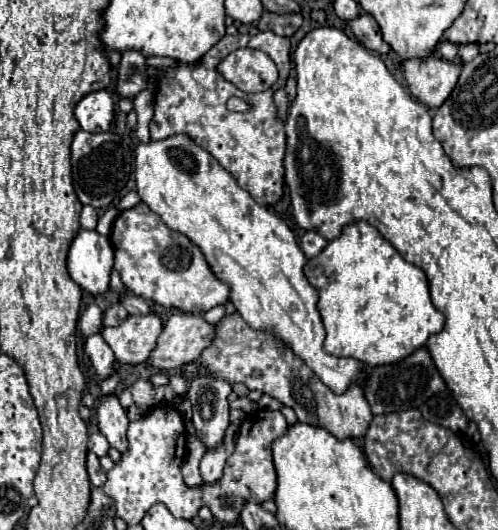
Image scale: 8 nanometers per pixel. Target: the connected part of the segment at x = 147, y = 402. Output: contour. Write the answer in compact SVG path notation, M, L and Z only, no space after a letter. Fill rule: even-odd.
M138 380L134 386L132 386L132 398L134 398L134 404L140 408L140 410L150 410L152 404L154 404L154 386L152 382L148 380Z

